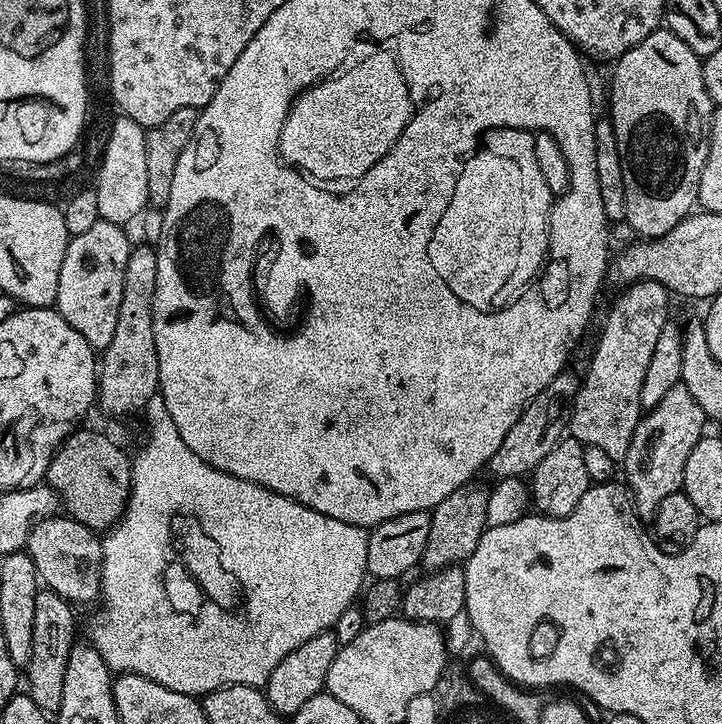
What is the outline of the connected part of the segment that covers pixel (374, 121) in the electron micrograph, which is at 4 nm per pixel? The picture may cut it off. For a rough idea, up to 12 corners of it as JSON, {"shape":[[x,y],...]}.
{"shape":[[372,52],[297,95],[280,159],[355,182],[414,105],[400,61]]}

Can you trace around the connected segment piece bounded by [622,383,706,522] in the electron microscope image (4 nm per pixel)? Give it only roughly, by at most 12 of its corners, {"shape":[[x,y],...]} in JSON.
{"shape":[[675,384],[641,415],[622,480],[641,521],[683,489],[706,417]]}

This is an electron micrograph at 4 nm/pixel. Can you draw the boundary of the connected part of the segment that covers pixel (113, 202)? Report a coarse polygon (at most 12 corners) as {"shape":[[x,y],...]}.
{"shape":[[123,114],[94,187],[100,219],[149,207],[145,129]]}

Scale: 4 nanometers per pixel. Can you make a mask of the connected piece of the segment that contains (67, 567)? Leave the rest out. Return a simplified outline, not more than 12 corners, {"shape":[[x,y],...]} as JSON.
{"shape":[[67,515],[37,521],[25,551],[68,603],[100,596],[99,535]]}

